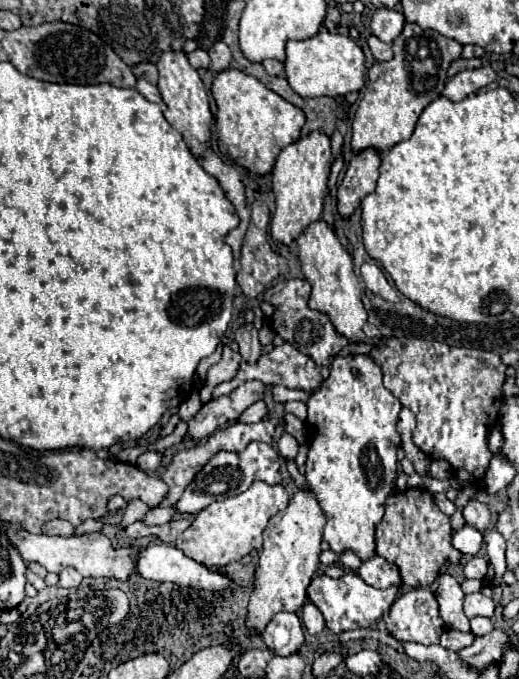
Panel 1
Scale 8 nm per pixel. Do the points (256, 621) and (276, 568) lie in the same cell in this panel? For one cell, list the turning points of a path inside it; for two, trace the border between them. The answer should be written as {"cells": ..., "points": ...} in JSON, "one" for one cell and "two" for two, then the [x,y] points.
{"cells":"one","points":[[271,595]]}

